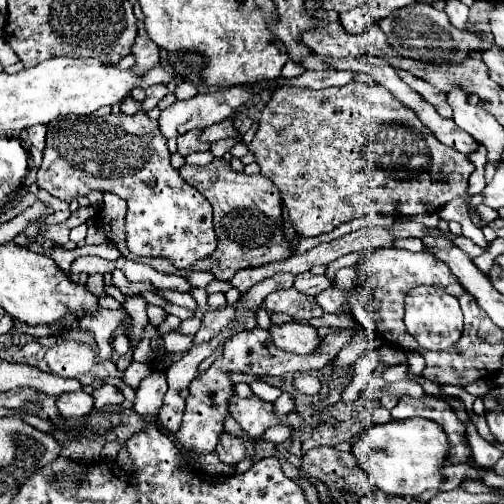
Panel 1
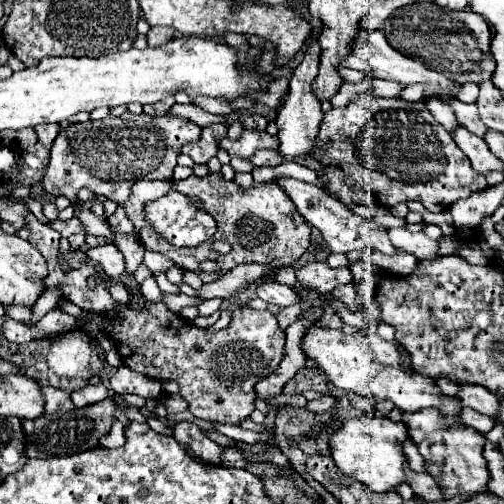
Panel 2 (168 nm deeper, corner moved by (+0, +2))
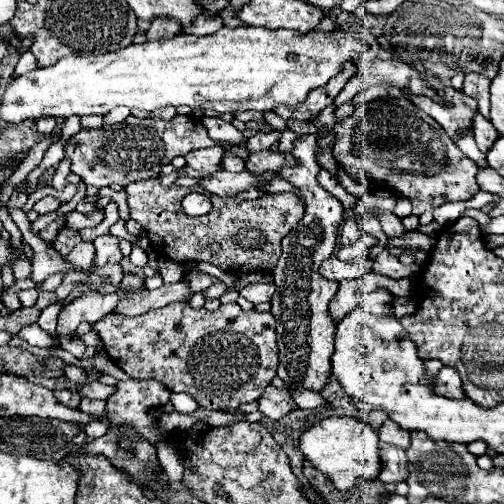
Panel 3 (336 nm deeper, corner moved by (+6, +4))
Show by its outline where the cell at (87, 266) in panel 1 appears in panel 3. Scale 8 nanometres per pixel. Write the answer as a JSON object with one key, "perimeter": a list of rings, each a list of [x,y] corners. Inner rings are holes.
{"perimeter":[[[104,235],[94,239],[94,247],[96,247],[96,257],[94,257],[94,267],[104,267],[104,265],[114,265],[120,263],[122,253],[118,249],[118,241],[112,235]]]}

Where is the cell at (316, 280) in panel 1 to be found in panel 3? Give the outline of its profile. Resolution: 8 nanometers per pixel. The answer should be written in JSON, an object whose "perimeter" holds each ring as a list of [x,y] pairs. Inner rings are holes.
{"perimeter":[[[332,255],[326,261],[322,261],[320,275],[324,275],[326,279],[332,279],[332,281],[344,281],[344,279],[358,279],[364,273],[368,273],[370,269],[372,269],[372,263],[368,259],[344,263],[336,255]]]}

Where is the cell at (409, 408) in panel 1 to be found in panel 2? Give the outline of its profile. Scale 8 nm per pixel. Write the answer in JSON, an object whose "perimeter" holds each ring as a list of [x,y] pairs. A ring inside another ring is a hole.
{"perimeter":[[[420,411],[404,417],[410,427],[408,433],[416,441],[418,451],[426,461],[428,473],[436,479],[442,489],[442,499],[488,493],[490,473],[482,457],[482,449],[486,443],[482,433],[470,427],[442,427],[442,415],[438,415],[438,411]]]}

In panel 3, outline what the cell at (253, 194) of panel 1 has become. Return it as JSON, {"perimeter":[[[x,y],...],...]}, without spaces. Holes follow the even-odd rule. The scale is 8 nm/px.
{"perimeter":[[[150,177],[126,185],[124,191],[128,193],[130,217],[142,225],[156,251],[162,253],[164,247],[164,257],[176,263],[210,261],[228,273],[272,273],[280,257],[282,237],[286,237],[304,215],[302,199],[292,193],[262,195],[252,201],[238,197],[210,197],[214,205],[210,213],[188,217],[180,205],[188,193],[186,187],[172,185],[166,189],[158,179]],[[210,241],[218,241],[222,249],[218,253],[208,253],[206,245]]]}

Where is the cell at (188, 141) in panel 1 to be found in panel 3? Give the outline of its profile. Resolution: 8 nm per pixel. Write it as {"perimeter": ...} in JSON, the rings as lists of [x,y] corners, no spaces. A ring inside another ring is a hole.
{"perimeter":[[[214,145],[214,147],[198,149],[196,153],[186,153],[184,157],[186,157],[186,165],[188,167],[198,171],[198,175],[208,177],[222,163],[222,155],[224,155],[224,147],[222,145]]]}

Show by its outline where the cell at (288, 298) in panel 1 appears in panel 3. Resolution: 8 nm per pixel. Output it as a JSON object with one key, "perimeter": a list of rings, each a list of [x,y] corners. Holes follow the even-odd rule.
{"perimeter":[[[254,283],[254,285],[246,285],[240,289],[240,295],[252,303],[272,301],[274,293],[276,293],[276,285],[272,285],[272,283]]]}

